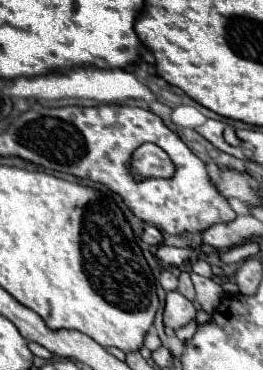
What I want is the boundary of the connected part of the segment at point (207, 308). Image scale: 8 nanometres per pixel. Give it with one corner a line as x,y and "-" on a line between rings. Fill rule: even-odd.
192,272
192,282
196,288
196,300
202,306
202,310
208,314
214,314
214,310
218,308
218,304
224,298
222,286
218,286
212,278
204,278
204,276
198,276
194,272

